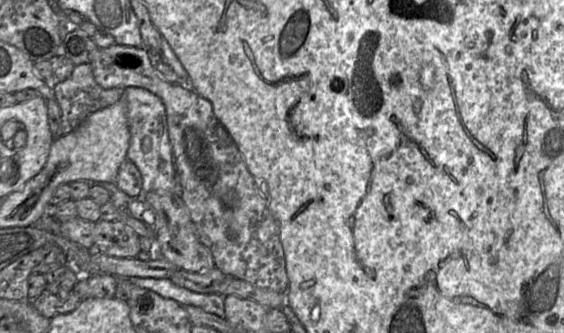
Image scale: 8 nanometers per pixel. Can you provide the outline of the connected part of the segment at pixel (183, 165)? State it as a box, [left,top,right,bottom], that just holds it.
[90,44,289,293]

